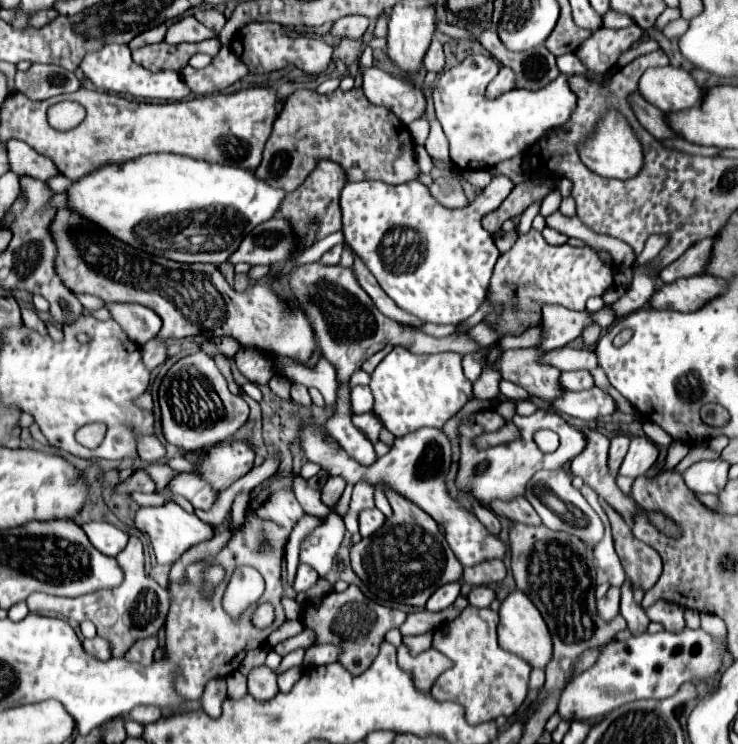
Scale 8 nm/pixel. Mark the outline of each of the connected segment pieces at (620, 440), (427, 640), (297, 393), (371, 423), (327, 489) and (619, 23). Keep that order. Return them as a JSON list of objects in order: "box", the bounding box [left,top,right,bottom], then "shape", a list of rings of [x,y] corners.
[{"box":[608,435,630,475],"shape":[[[616,435],[612,441],[610,441],[610,457],[608,457],[608,469],[612,475],[618,473],[622,461],[624,461],[624,455],[628,451],[628,445],[630,445],[630,439],[626,435]]]},{"box":[402,633,432,655],"shape":[[[432,633],[402,637],[402,645],[406,645],[412,655],[420,655],[420,653],[428,651],[428,647],[432,647]]]},{"box":[292,385,312,407],"shape":[[[292,385],[292,401],[296,401],[298,405],[304,405],[304,407],[310,407],[312,401],[310,401],[310,395],[308,395],[308,389],[304,385]]]},{"box":[352,411,382,443],"shape":[[[370,411],[370,413],[364,413],[364,415],[356,415],[352,421],[354,421],[354,425],[358,427],[358,431],[362,431],[364,435],[370,437],[372,443],[378,441],[378,433],[380,433],[380,429],[382,429],[382,423],[374,417],[372,411]]]},{"box":[322,477,346,507],"shape":[[[330,477],[326,481],[326,485],[322,487],[322,501],[324,501],[324,505],[334,507],[338,503],[344,487],[346,487],[346,481],[342,477]]]},{"box":[602,11,634,29],"shape":[[[608,11],[608,13],[604,13],[604,15],[602,15],[602,23],[604,23],[604,27],[622,29],[622,27],[628,27],[628,25],[632,25],[634,21],[632,21],[628,15],[624,15],[624,13]]]}]

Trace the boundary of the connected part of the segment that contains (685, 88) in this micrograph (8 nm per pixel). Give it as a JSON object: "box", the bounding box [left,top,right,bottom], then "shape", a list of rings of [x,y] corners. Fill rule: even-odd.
{"box":[638,65,702,113],"shape":[[[672,65],[646,69],[640,77],[638,91],[648,103],[664,113],[696,107],[702,95],[690,73]]]}

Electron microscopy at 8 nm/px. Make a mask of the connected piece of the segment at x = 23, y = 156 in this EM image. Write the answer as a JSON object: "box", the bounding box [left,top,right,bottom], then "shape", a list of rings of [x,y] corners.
{"box":[8,139,58,183],"shape":[[[14,139],[8,143],[8,159],[10,159],[10,169],[16,175],[30,175],[30,177],[36,177],[44,183],[58,175],[58,169],[52,163],[52,159],[36,153],[24,141]]]}

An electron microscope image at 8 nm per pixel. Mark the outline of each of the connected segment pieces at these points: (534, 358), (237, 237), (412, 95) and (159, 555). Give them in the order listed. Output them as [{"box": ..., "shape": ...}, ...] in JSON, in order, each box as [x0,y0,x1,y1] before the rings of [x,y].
[{"box":[496,349,564,401],"shape":[[[508,349],[496,363],[502,379],[524,387],[532,397],[542,401],[556,401],[556,397],[564,395],[564,387],[560,385],[560,369],[554,365],[540,363],[540,357],[546,351],[540,349]]]},{"box":[66,153,284,265],"shape":[[[148,153],[126,161],[126,165],[100,165],[100,169],[76,179],[66,189],[66,197],[68,209],[80,213],[94,225],[100,225],[100,229],[112,233],[112,237],[132,245],[134,249],[182,263],[222,265],[238,249],[238,243],[252,227],[278,213],[284,191],[266,185],[248,169],[196,161],[170,153]]]},{"box":[358,67,426,123],"shape":[[[358,67],[364,81],[364,95],[374,105],[384,105],[394,111],[402,123],[412,123],[420,119],[426,111],[426,99],[420,89],[414,89],[410,83],[392,77],[390,73],[378,67]]]},{"box":[134,503,214,565],"shape":[[[168,503],[168,505],[162,505],[162,507],[142,507],[136,513],[134,523],[136,523],[136,529],[140,529],[142,533],[146,533],[150,537],[152,549],[156,553],[156,561],[160,565],[172,565],[190,547],[198,545],[200,541],[208,541],[208,539],[214,537],[214,529],[208,523],[204,523],[202,519],[198,519],[194,513],[184,511],[176,503]]]}]

